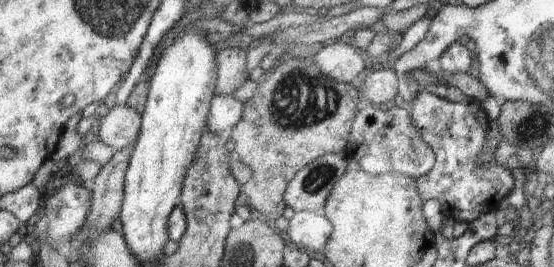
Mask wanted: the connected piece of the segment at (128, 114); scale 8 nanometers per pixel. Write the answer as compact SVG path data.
M129 104L115 105L101 118L100 136L109 146L118 149L129 148L141 136L143 115Z

